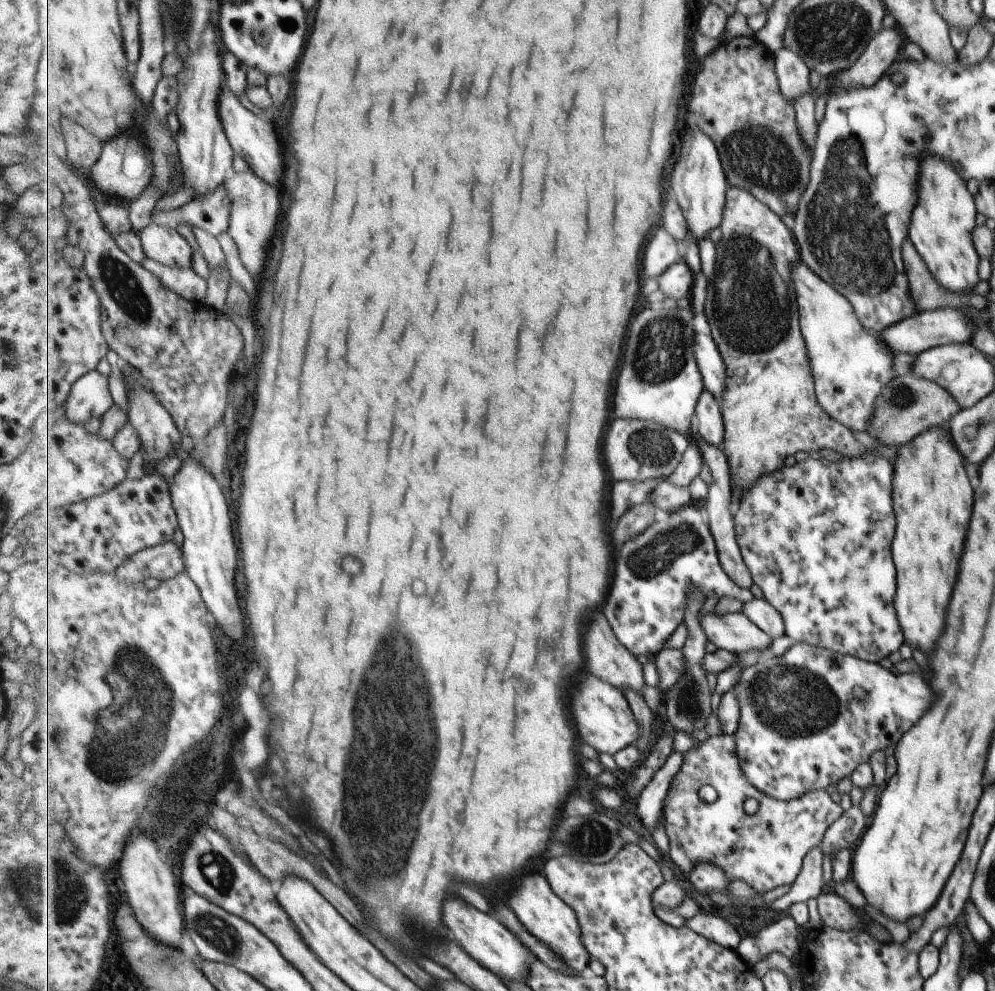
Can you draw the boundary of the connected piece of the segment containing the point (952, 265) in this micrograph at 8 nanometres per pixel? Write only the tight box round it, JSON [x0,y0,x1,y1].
[909,156,978,294]

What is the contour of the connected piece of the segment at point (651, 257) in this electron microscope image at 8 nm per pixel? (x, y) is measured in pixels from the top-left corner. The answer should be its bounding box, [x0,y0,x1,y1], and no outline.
[644,228,682,278]

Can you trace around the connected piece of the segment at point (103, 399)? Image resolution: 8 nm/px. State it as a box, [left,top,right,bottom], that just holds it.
[66,370,114,425]

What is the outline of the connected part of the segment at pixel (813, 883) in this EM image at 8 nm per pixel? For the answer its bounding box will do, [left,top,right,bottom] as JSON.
[770,848,824,912]

